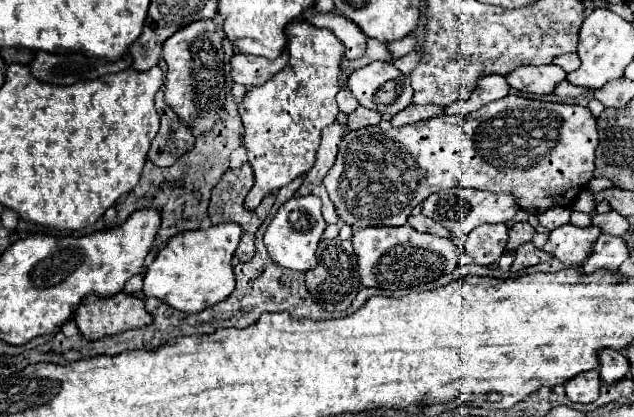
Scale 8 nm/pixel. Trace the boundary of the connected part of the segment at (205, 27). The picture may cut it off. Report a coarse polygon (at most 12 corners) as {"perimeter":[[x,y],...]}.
{"perimeter":[[194,21],[164,43],[166,103],[202,137],[226,101],[222,31]]}

